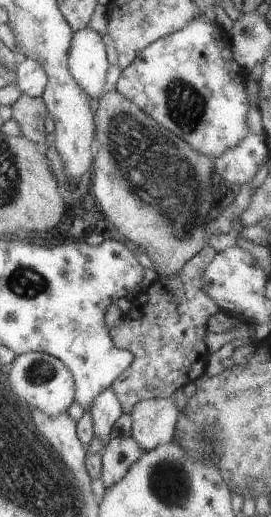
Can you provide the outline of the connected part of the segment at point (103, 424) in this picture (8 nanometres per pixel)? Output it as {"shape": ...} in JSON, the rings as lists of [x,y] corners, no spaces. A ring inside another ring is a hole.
{"shape":[[[112,385],[104,387],[104,391],[100,391],[96,399],[92,399],[89,411],[94,423],[94,436],[102,439],[102,443],[106,446],[111,440],[112,426],[123,413],[122,403],[118,401]]]}

